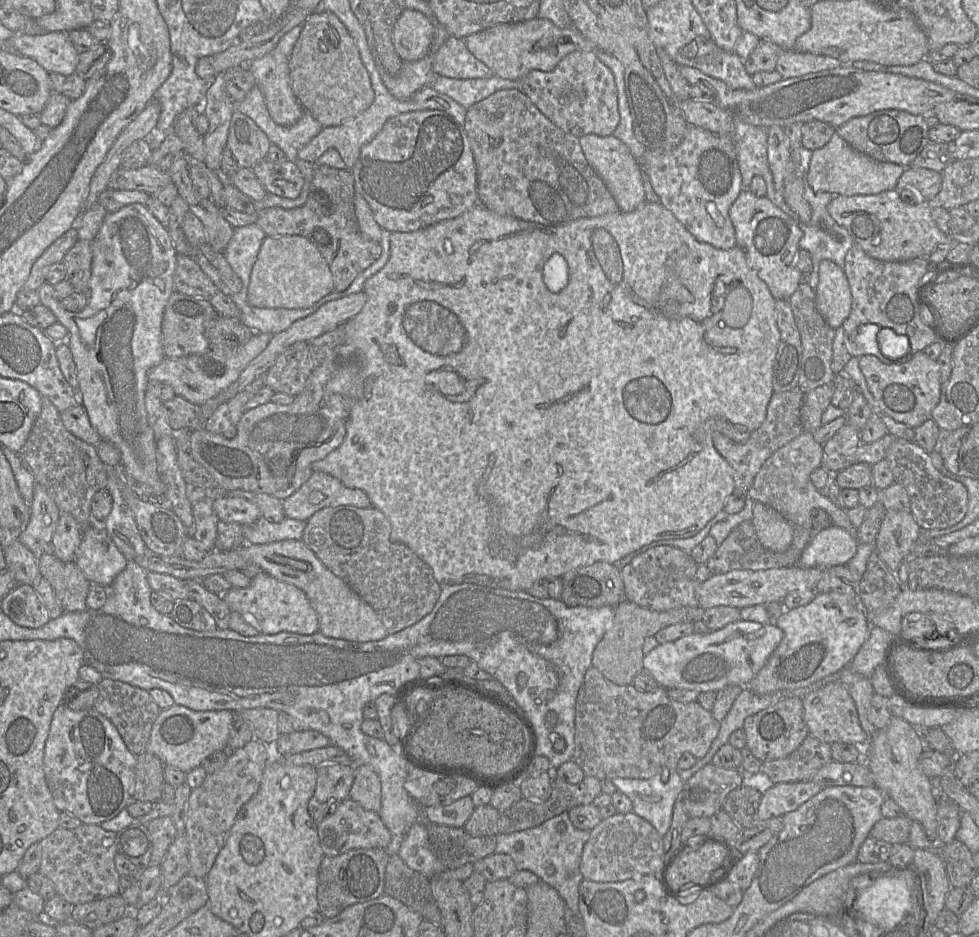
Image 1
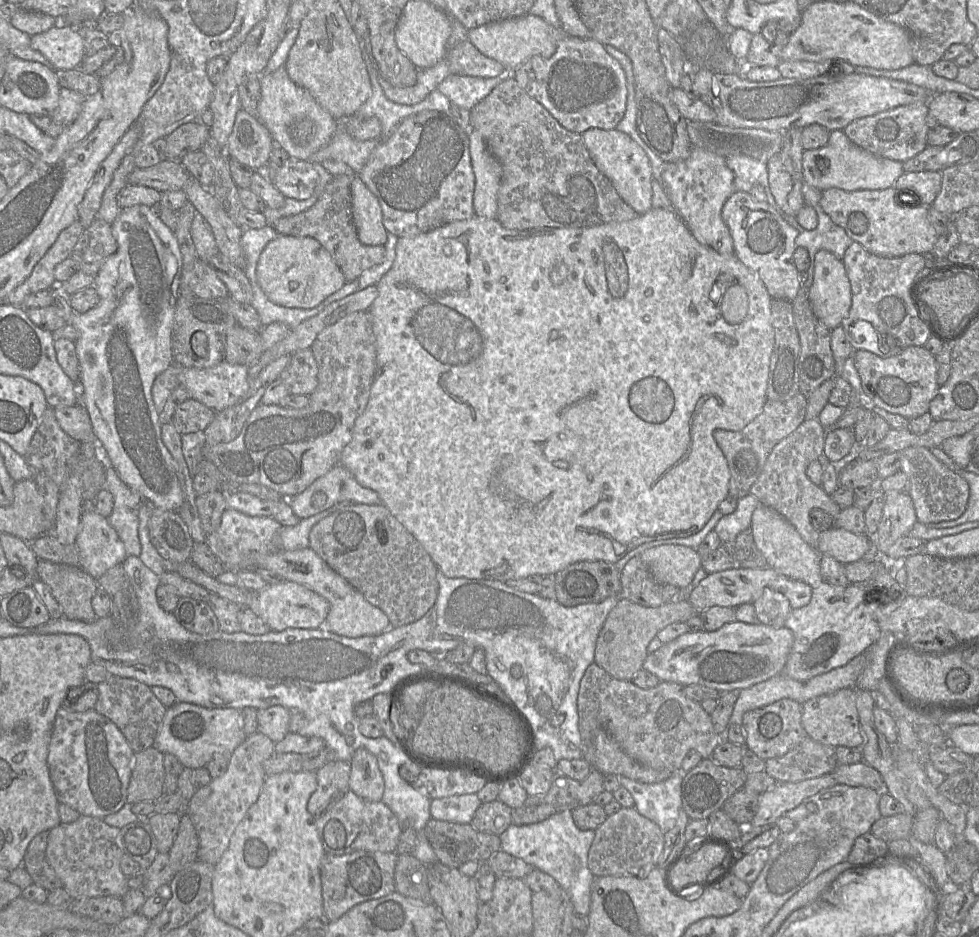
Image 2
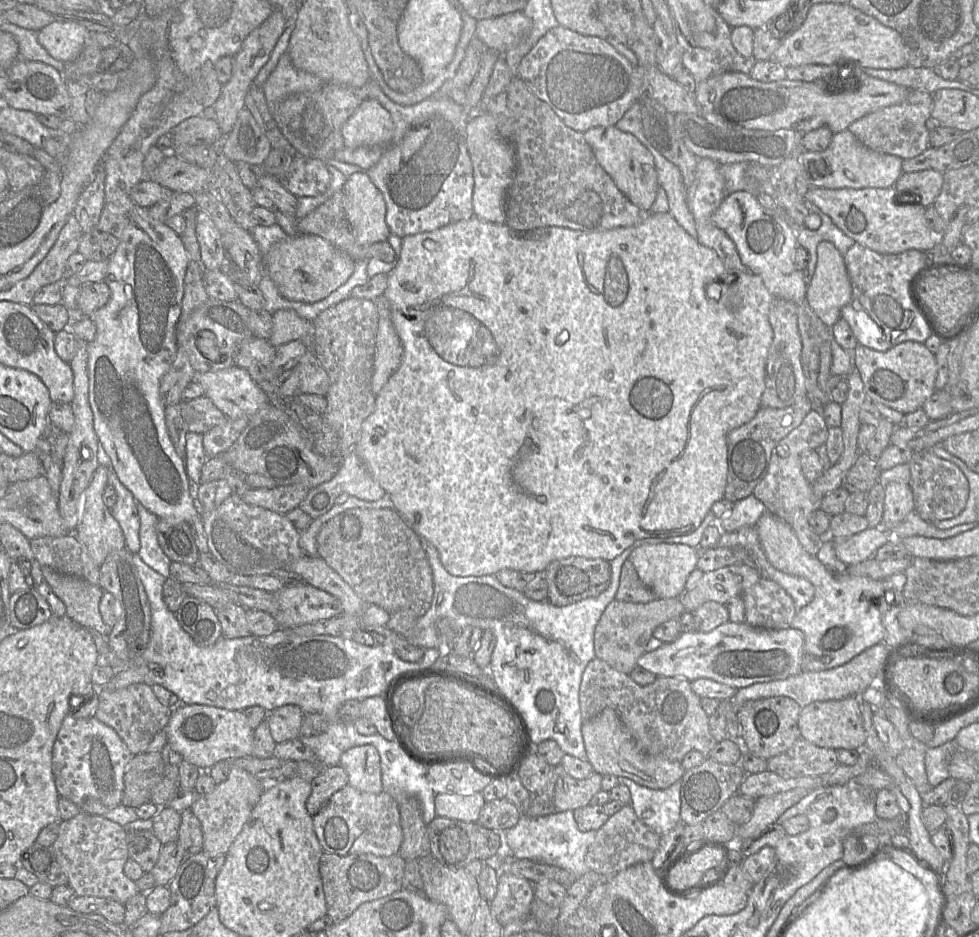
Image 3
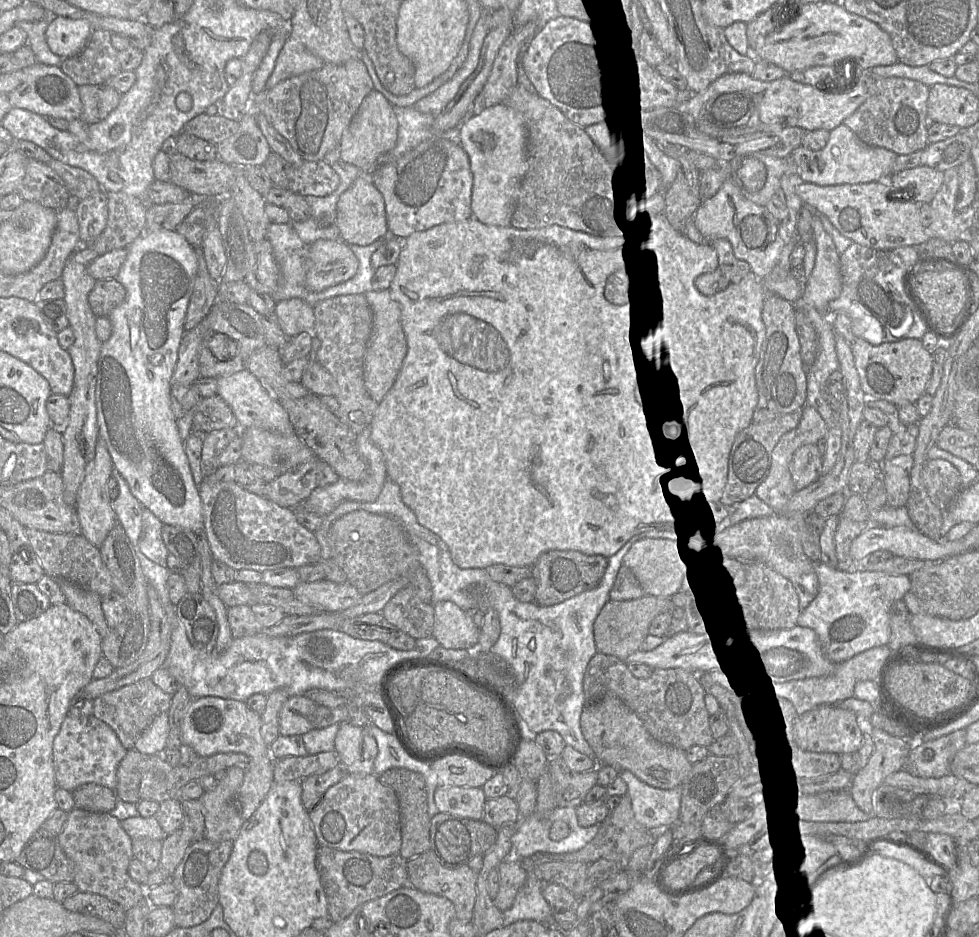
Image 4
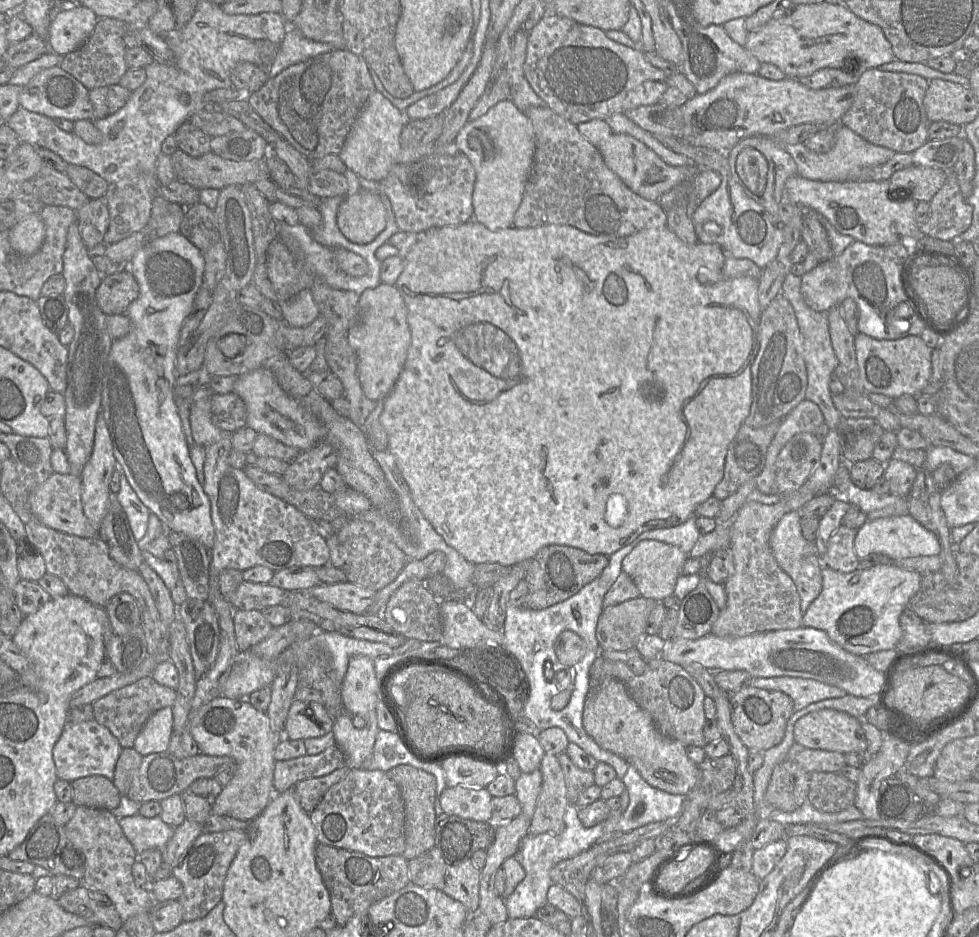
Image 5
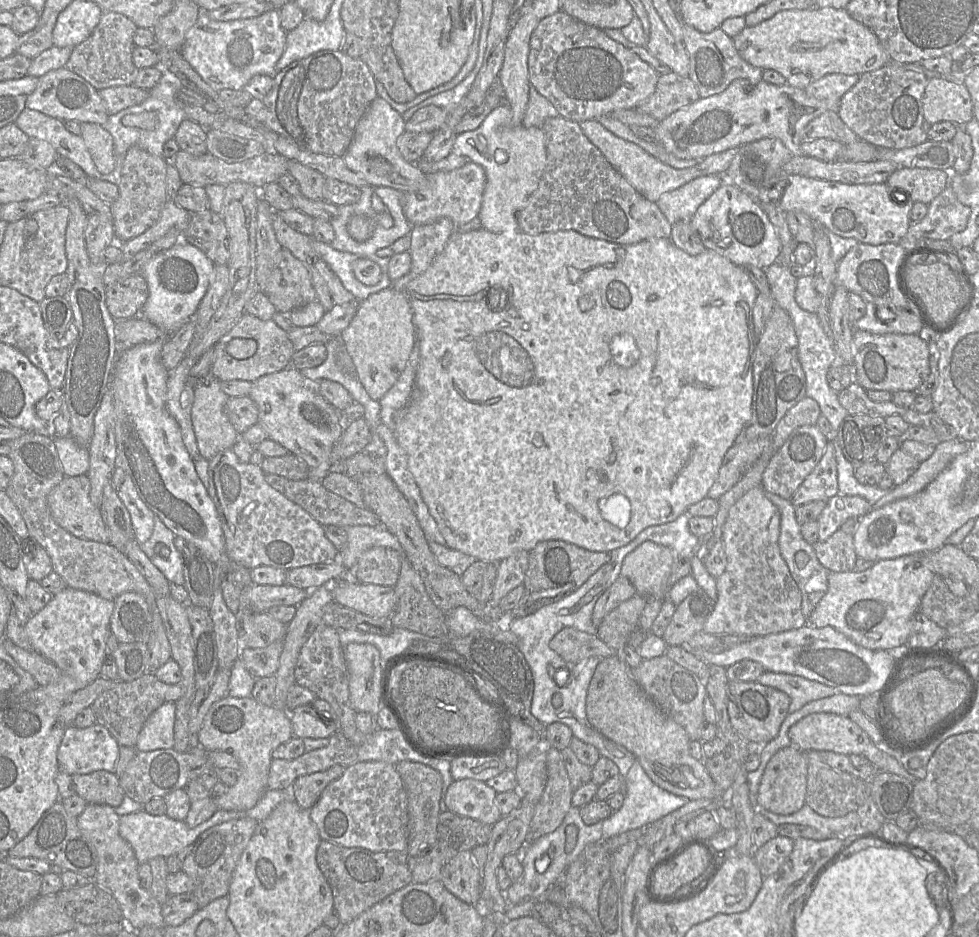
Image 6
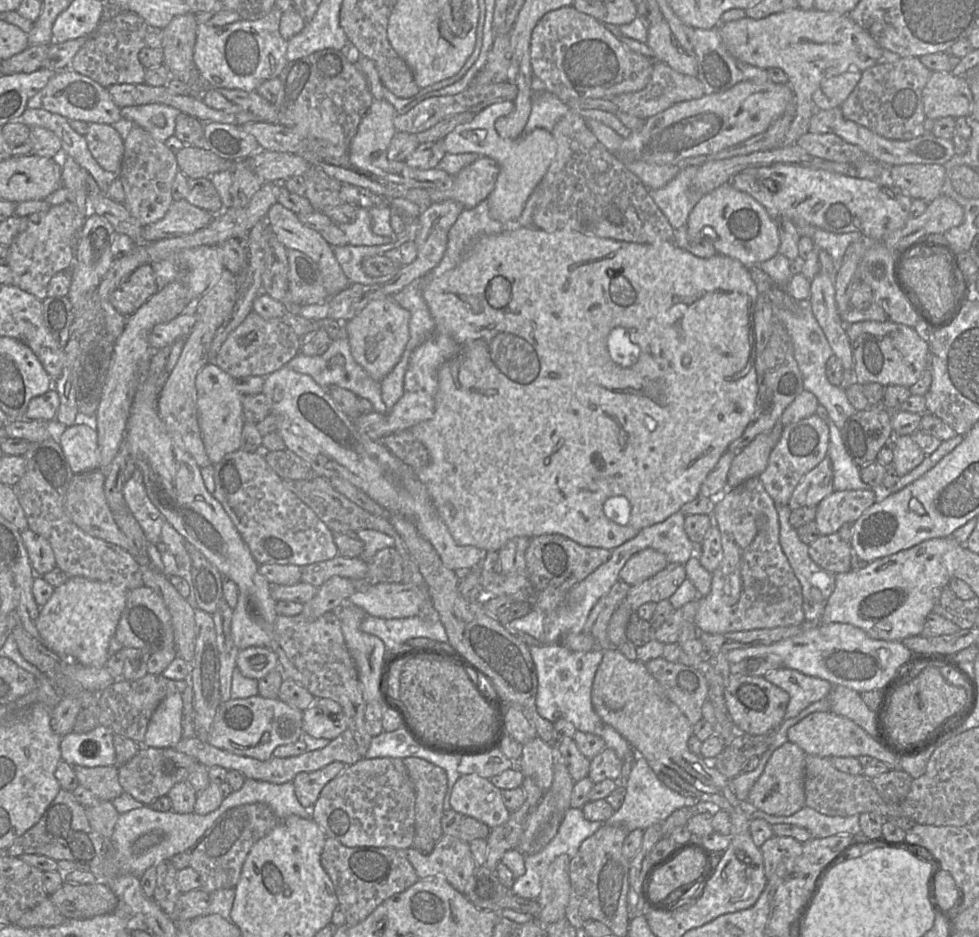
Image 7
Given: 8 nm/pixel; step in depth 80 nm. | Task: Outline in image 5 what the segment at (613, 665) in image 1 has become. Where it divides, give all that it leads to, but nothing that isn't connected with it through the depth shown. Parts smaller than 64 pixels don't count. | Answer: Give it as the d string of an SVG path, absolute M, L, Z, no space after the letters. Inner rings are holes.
M639 596L603 609L596 626L596 639L601 650L635 648L647 635L647 620L656 603L654 599Z

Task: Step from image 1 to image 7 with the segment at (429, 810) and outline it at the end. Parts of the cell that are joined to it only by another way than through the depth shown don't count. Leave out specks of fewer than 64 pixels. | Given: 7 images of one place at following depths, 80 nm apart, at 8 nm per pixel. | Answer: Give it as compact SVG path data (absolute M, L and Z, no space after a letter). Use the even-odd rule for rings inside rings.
M476 774L461 775L450 796L451 809L486 824L490 829L507 822L510 812L503 803L502 790Z

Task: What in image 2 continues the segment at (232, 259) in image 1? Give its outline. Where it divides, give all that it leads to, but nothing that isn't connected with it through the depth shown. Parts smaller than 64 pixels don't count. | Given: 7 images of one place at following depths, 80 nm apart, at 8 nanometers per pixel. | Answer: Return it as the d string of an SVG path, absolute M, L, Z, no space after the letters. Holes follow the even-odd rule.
M271 225L262 228L244 228L241 236L241 245L246 257L246 263L243 270L251 284L257 284L255 271L260 254L265 246L277 236L279 234Z

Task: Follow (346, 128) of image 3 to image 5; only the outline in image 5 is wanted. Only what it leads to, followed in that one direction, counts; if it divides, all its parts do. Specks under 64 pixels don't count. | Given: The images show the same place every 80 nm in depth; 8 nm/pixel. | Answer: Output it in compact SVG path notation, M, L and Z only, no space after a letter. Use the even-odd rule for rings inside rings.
M375 91L370 95L354 121L338 156L348 169L355 172L359 177L381 182L392 167L398 164L398 156L402 149L401 133L406 122L404 113L394 107L380 92Z

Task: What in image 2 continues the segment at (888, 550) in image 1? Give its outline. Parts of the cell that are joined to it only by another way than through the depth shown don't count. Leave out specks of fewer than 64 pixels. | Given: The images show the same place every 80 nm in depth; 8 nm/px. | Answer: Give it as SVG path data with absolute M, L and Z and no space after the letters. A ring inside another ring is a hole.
M889 491L885 494L885 505L878 529L870 537L880 556L899 539L908 536L917 522L917 516L909 493Z

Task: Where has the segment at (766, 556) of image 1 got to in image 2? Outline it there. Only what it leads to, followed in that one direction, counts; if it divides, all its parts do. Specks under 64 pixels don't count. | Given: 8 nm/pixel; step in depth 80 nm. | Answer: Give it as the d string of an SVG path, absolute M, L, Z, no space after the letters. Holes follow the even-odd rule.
M750 527L735 540L721 543L715 551L702 557L701 567L707 574L712 574L727 569L765 569L768 564L754 542Z

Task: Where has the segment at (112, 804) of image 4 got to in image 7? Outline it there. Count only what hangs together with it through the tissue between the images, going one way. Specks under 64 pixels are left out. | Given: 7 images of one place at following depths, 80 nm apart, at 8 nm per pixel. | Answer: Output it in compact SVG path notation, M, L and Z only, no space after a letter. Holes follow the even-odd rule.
M73 766L79 785L90 790L98 800L113 801L124 789L118 778L118 766Z

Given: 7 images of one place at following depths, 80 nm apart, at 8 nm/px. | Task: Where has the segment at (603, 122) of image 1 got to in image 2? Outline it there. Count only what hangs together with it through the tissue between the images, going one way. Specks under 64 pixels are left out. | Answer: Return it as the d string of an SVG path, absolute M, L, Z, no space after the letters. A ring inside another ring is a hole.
M567 35L557 45L555 53L550 58L543 58L541 56L533 56L528 59L525 63L517 67L512 72L513 77L521 88L533 99L544 106L548 112L568 131L582 134L585 131L598 128L602 130L615 129L617 124L622 120L627 103L627 80L624 70L617 60L607 53L603 44L592 38L579 38L572 35Z

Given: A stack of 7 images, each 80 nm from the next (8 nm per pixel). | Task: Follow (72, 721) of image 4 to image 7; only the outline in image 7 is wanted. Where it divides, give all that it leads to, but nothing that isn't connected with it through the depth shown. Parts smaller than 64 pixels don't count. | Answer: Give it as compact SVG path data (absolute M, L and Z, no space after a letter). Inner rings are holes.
M99 724L87 733L71 731L60 743L61 758L71 766L115 766L114 733Z

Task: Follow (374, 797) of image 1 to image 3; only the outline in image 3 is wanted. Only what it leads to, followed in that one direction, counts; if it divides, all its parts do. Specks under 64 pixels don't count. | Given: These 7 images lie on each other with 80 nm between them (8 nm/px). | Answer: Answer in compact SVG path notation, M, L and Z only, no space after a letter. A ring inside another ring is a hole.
M366 744L348 749L342 754L340 765L352 787L371 794L383 792L380 755L374 746Z

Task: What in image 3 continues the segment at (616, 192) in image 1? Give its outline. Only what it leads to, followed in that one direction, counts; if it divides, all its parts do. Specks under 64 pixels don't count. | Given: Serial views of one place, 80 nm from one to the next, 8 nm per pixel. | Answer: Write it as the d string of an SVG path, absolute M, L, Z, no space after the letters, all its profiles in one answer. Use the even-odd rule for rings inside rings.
M614 126L595 127L583 132L598 163L612 178L617 188L637 207L651 211L660 187L652 154L630 133Z

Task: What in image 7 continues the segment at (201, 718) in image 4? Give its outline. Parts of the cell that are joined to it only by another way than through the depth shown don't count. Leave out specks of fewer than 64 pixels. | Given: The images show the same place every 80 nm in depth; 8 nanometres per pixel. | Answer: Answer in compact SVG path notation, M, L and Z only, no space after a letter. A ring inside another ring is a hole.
M259 695L221 702L207 742L235 755L267 761L274 750L297 742L304 734L303 711L290 707L279 699L266 699Z

